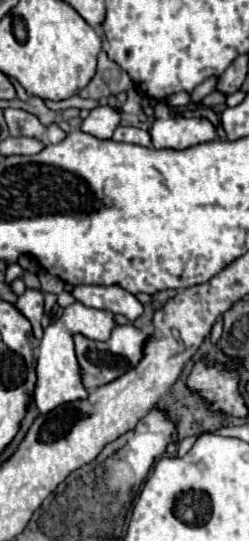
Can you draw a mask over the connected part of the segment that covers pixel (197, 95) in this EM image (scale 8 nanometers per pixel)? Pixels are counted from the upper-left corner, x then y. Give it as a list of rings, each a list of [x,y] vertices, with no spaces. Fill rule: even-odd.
[[[210,78],[210,80],[206,80],[204,84],[200,84],[200,86],[192,92],[192,100],[194,100],[194,102],[200,102],[206,94],[210,94],[210,92],[214,90],[214,84],[216,84],[216,78]]]

